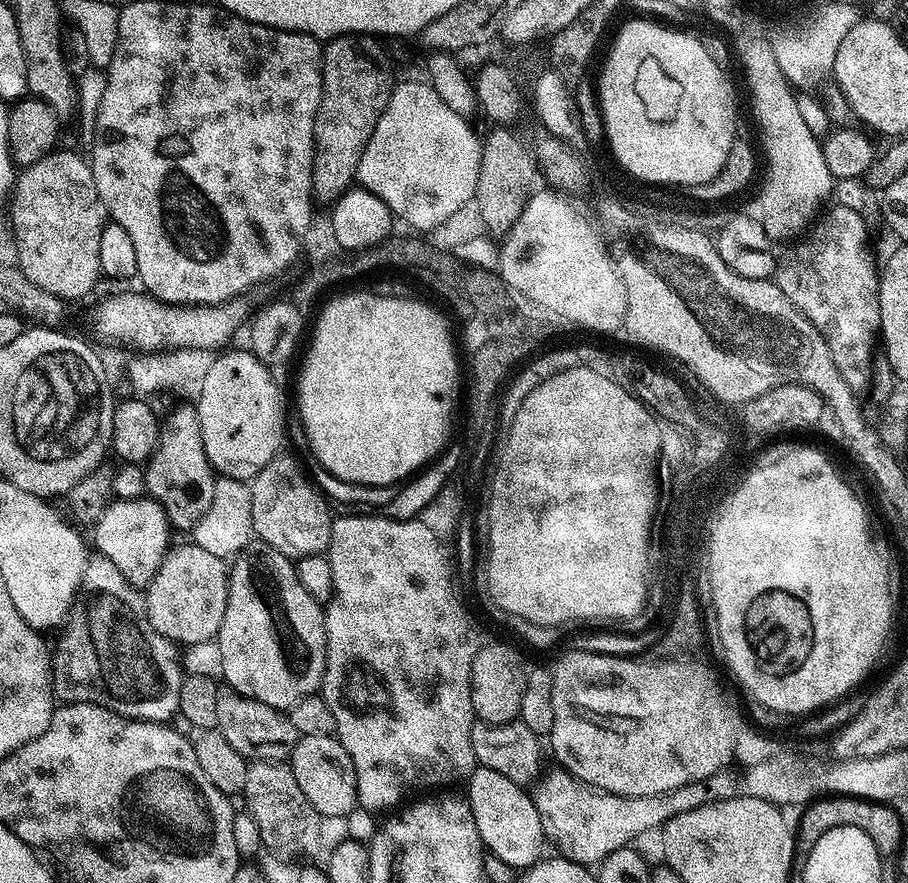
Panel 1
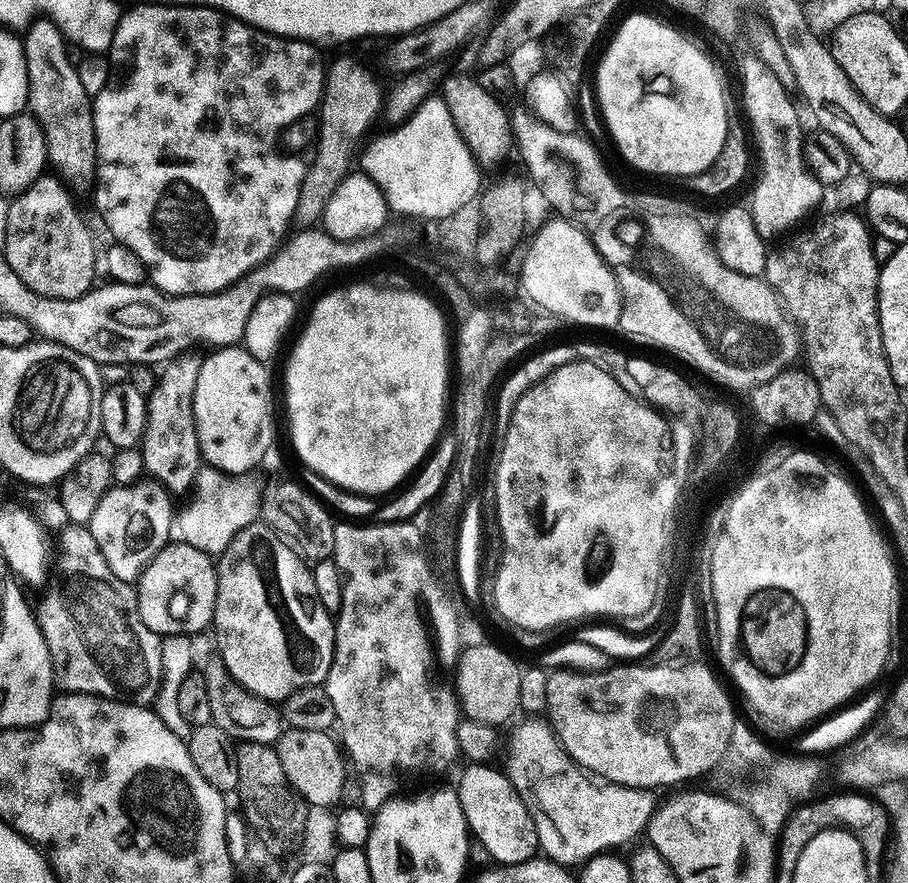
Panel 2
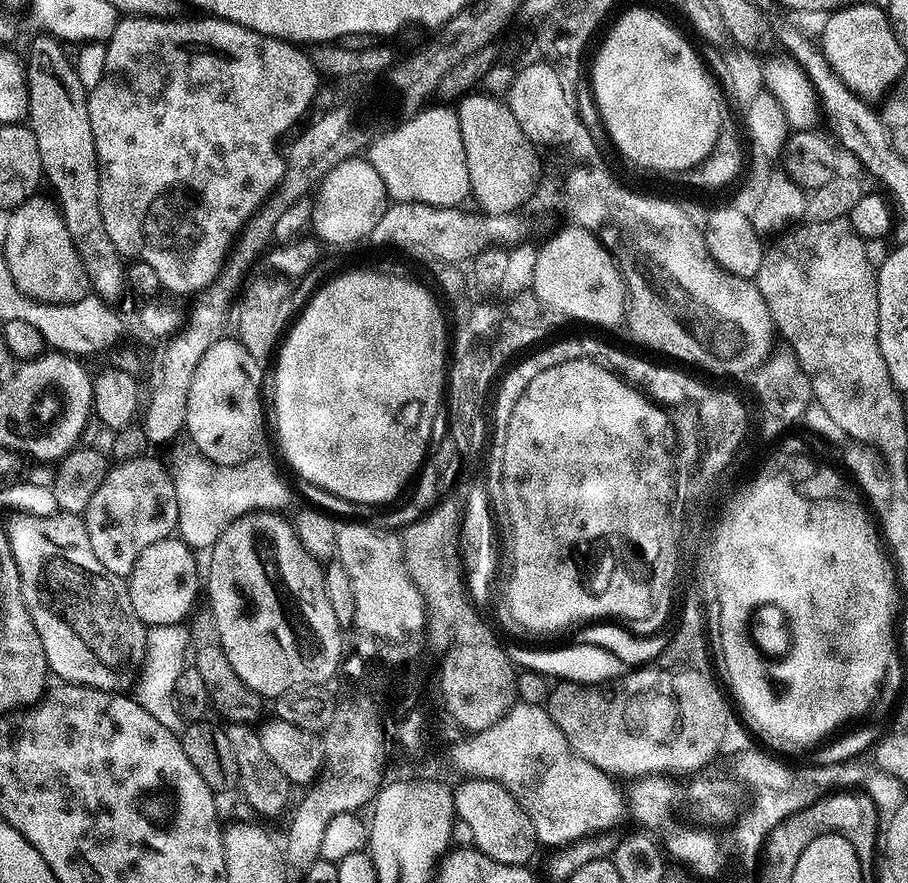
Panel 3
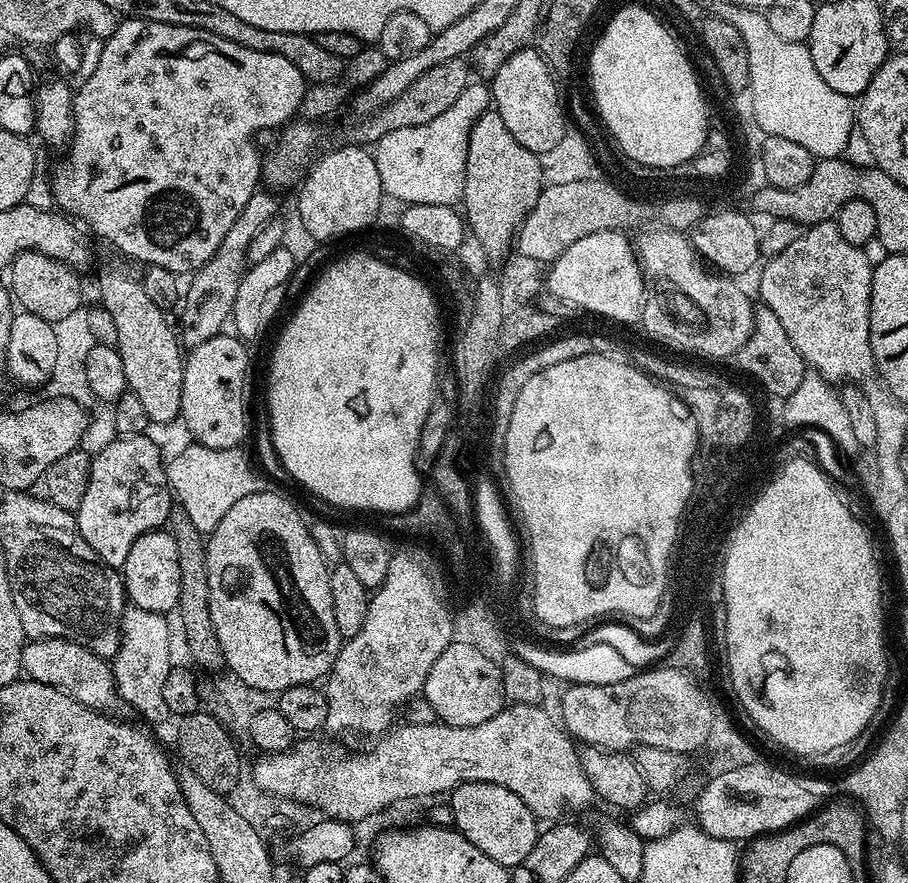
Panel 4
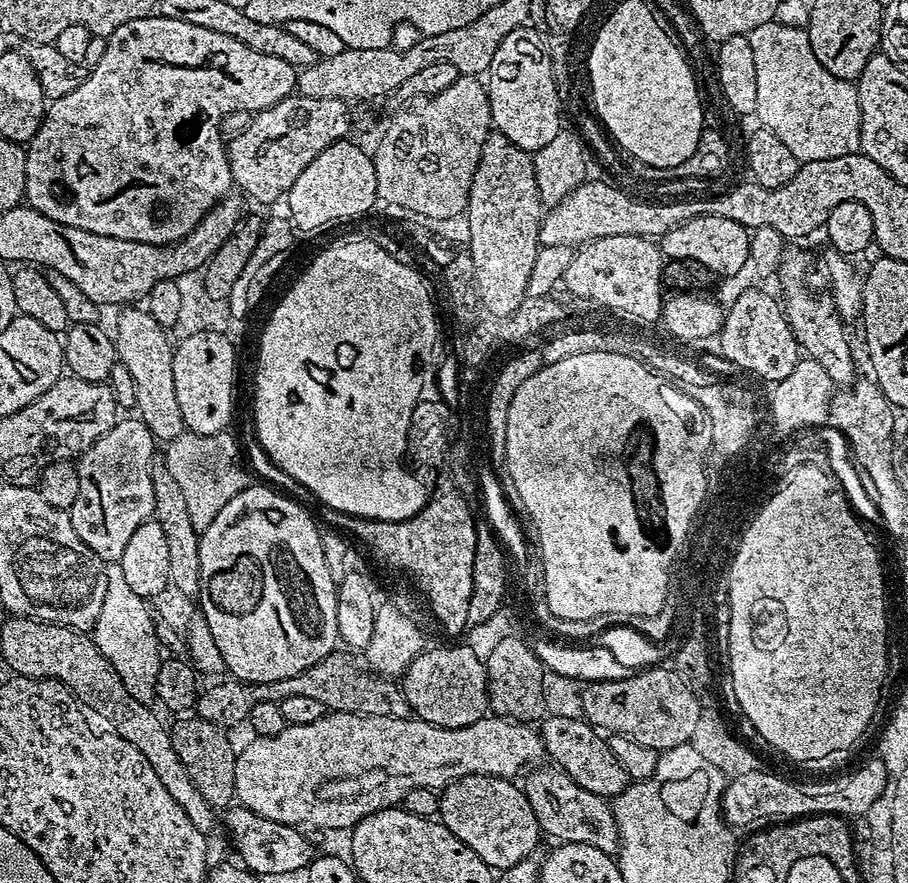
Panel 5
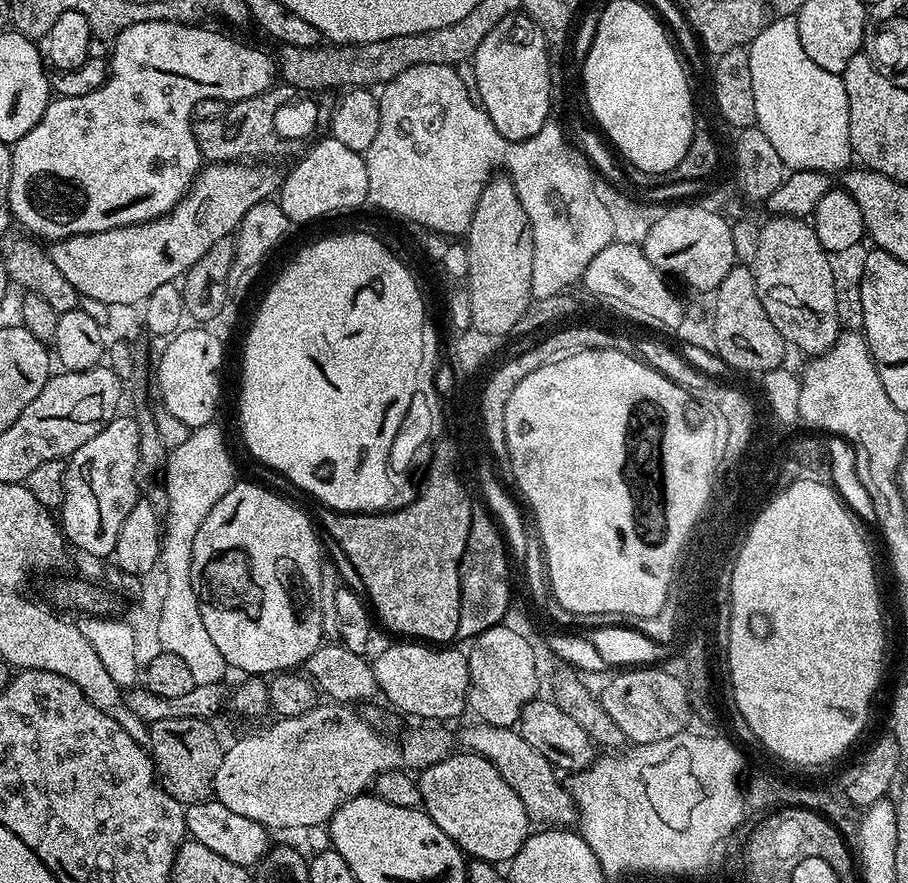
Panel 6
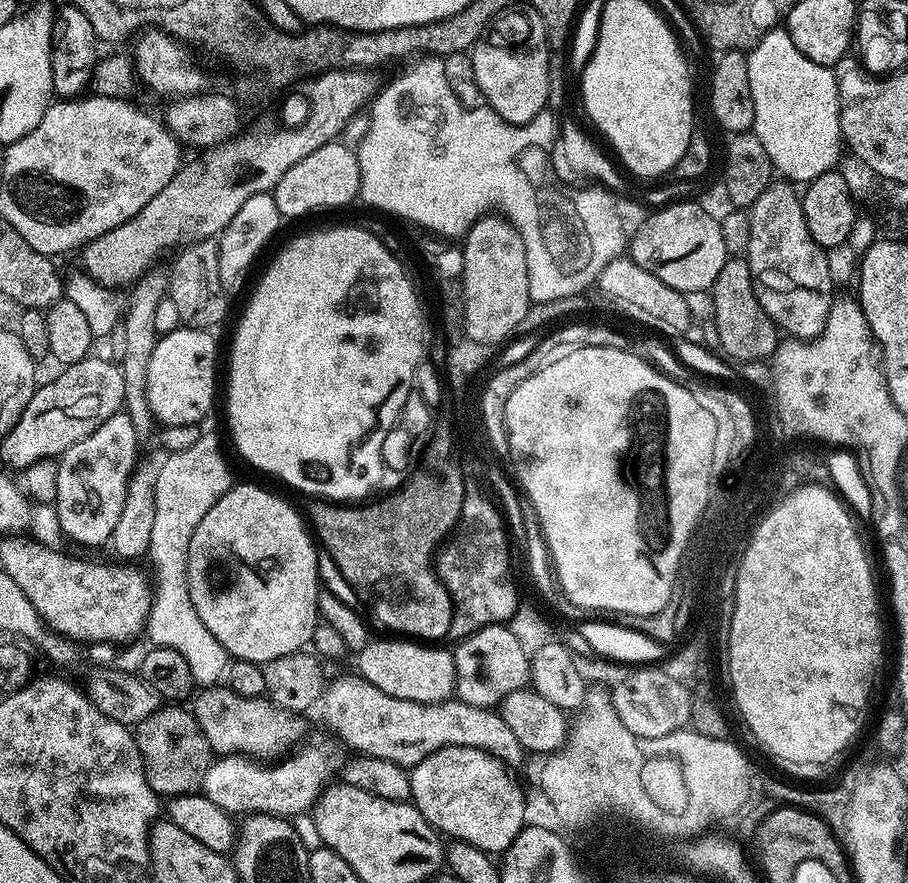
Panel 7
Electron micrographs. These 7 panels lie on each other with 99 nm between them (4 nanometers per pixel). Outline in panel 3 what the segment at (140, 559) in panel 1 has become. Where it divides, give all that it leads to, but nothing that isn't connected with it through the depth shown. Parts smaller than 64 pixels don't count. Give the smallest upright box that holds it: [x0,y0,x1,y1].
[82,454,178,578]

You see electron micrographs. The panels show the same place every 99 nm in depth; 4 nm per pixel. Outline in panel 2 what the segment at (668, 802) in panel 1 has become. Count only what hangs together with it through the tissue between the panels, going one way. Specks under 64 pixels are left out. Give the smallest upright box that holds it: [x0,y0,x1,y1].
[502,718,658,866]

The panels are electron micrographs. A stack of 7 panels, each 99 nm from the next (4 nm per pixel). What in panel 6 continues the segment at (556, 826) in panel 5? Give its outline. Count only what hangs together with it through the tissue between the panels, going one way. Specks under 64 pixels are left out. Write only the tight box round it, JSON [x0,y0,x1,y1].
[460,722,577,826]

